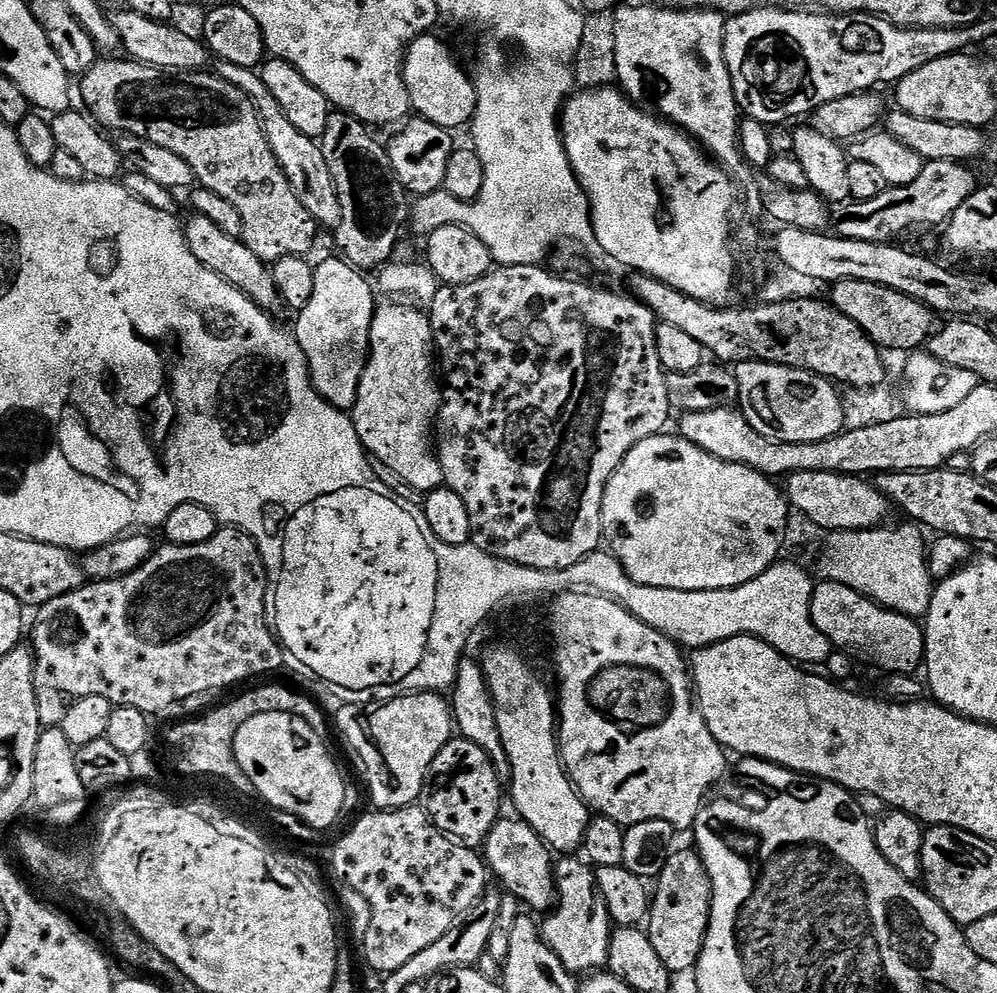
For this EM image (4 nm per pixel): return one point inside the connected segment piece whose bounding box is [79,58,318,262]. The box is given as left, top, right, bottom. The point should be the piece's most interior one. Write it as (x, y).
(212, 126)

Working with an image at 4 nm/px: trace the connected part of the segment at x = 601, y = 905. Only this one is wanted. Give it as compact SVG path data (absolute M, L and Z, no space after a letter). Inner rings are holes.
M564 858L555 865L556 902L543 917L544 941L558 954L562 966L573 974L591 974L608 967L610 938L614 925L606 910L606 902L596 889L596 873L583 859Z

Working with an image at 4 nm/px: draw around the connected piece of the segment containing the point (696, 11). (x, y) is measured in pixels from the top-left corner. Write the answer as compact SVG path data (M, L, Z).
M623 4L615 9L614 27L616 80L624 95L633 104L655 110L663 119L698 138L699 143L706 146L707 151L733 177L746 175L750 168L740 151L742 113L736 104L730 70L724 57L725 17L710 8L655 8L652 4Z

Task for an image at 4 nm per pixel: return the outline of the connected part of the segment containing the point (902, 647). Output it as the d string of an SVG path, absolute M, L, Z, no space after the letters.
M819 581L812 589L810 614L818 630L827 636L835 649L857 659L864 658L876 668L894 674L910 674L918 672L923 665L923 627L913 617L890 611L844 583Z

